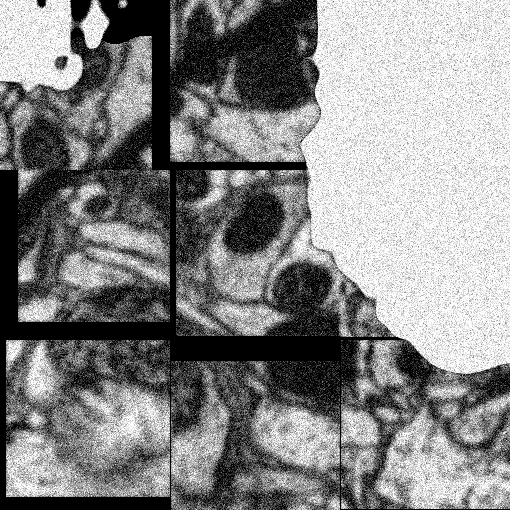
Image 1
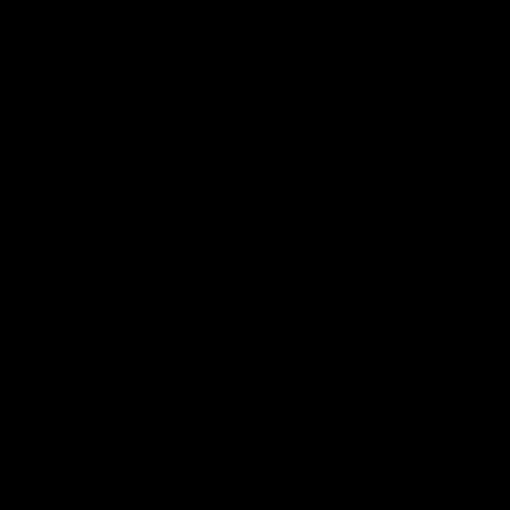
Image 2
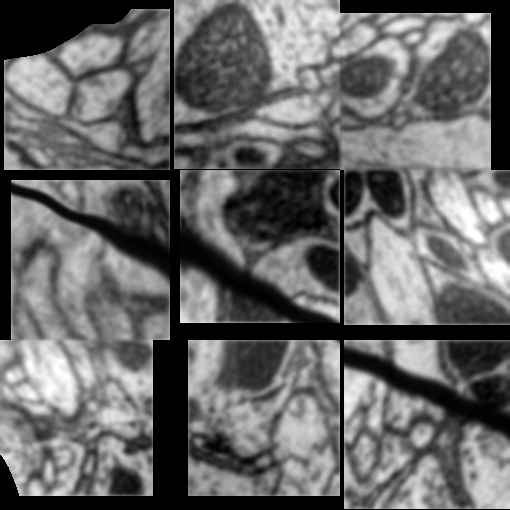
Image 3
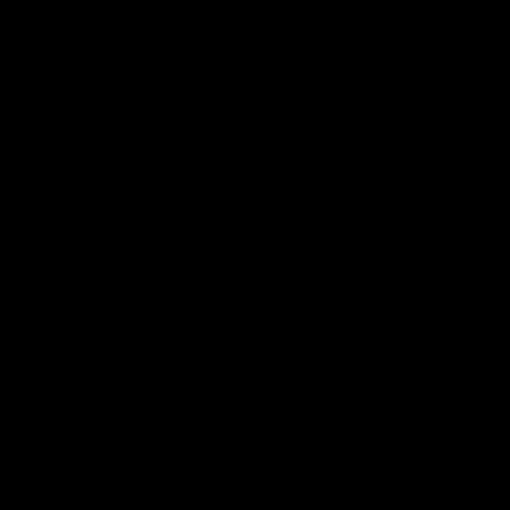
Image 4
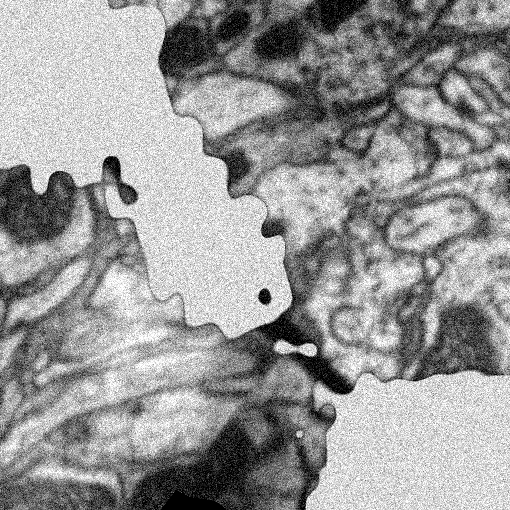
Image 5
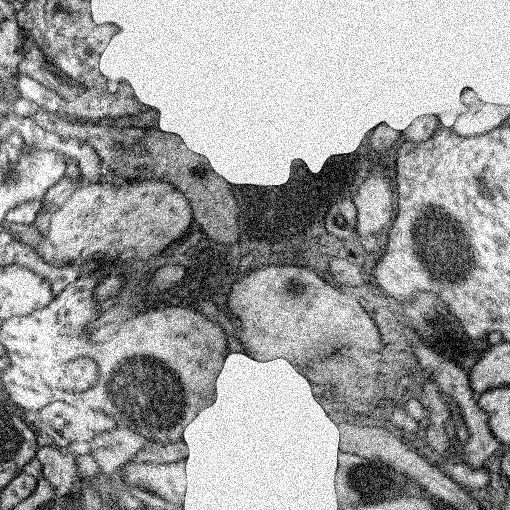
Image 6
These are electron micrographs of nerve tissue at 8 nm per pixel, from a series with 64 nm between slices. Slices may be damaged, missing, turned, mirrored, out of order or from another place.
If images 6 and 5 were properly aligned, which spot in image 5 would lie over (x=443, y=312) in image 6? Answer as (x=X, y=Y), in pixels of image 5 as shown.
(x=46, y=259)

